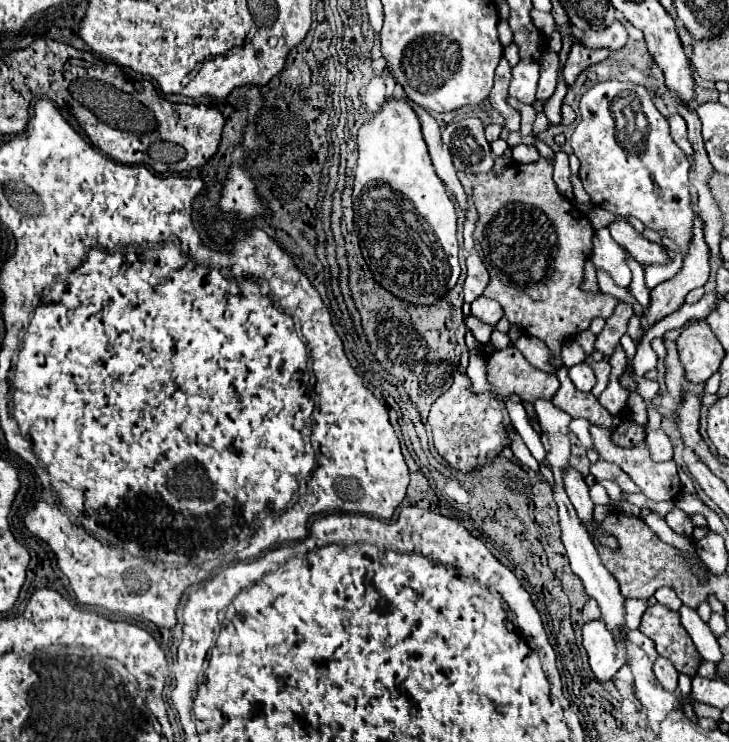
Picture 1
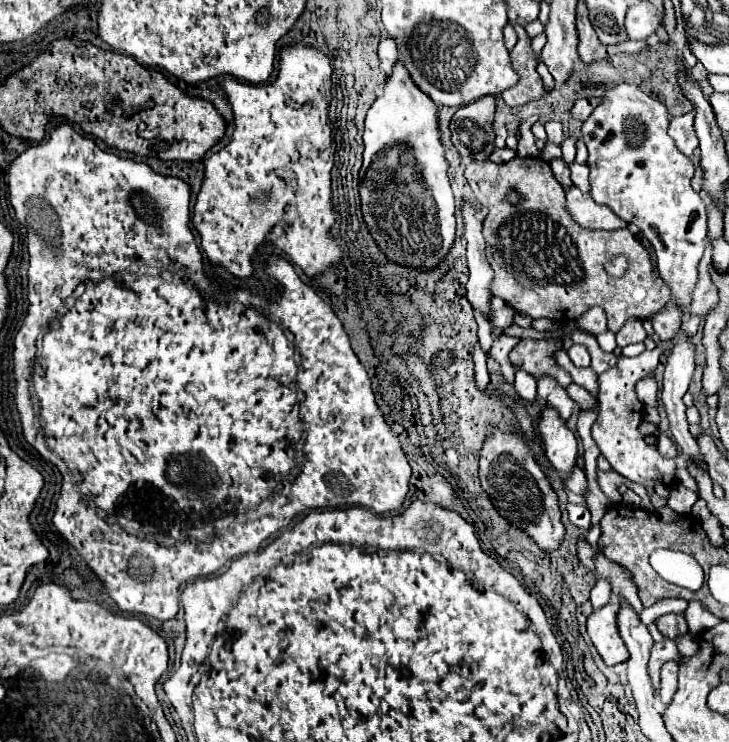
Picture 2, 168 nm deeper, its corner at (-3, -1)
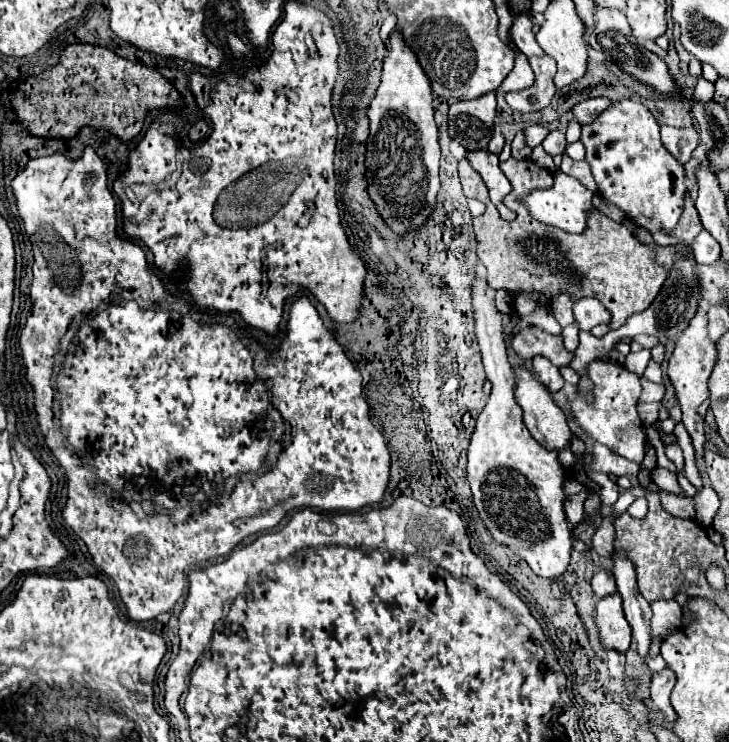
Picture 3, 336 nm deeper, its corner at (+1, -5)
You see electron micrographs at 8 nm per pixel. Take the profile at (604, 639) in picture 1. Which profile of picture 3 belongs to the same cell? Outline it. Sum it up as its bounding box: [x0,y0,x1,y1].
[596,593,630,653]

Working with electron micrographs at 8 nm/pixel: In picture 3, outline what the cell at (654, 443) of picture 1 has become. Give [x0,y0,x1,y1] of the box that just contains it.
[664,445,684,469]

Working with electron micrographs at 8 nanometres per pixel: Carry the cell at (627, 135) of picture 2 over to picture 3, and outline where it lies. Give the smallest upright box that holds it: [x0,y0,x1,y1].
[582,99,686,233]

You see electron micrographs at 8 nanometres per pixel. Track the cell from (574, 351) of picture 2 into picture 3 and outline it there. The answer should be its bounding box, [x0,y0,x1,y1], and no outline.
[562,323,578,353]

